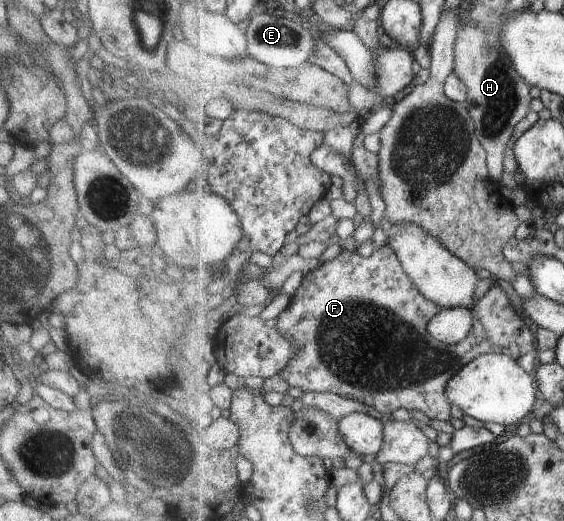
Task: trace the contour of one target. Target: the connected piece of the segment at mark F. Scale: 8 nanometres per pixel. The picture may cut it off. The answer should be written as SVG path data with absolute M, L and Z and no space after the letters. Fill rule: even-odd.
M386 243L379 250L376 250L371 256L360 255L358 250L348 251L341 250L341 252L333 259L320 263L319 268L314 271L308 272L303 276L302 283L295 294L290 298L290 302L286 309L281 312L277 318L277 328L279 332L287 337L296 347L296 355L290 360L290 363L286 366L286 369L280 374L280 376L292 387L299 387L305 393L311 392L334 392L344 397L351 397L352 399L361 401L369 406L379 409L383 414L392 413L396 411L398 407L404 407L406 410L418 409L422 411L430 419L438 419L442 421L450 421L450 405L451 399L447 394L448 382L471 361L474 361L477 357L484 354L506 354L508 357L518 359L526 353L535 353L538 350L537 339L534 338L534 333L530 331L528 323L516 315L514 307L510 303L512 296L509 293L508 287L503 286L499 282L493 282L487 292L480 299L474 303L472 313L474 313L474 327L468 334L466 339L462 339L457 344L445 344L440 340L436 340L435 337L428 331L427 325L429 321L440 313L443 308L438 305L431 298L427 298L419 289L415 286L415 283L411 280L411 277L404 271L403 265L400 263L398 254Z

